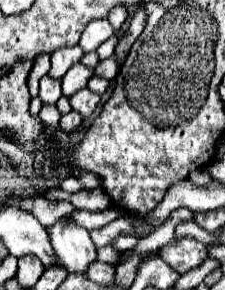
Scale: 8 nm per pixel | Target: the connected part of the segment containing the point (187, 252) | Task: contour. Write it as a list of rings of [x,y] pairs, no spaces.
[[[174,237],[168,245],[158,249],[158,255],[170,263],[170,267],[178,273],[186,273],[192,267],[198,267],[206,257],[206,247],[192,237]]]

